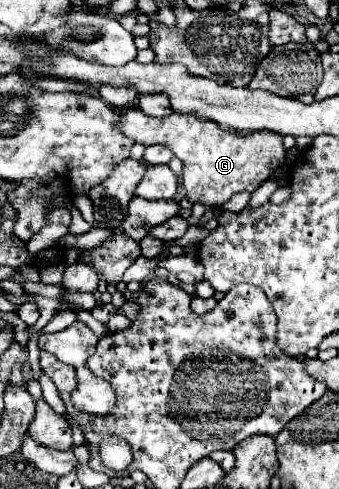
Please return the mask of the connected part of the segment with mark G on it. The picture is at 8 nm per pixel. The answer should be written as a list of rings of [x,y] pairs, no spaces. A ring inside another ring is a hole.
[[[123,106],[119,110],[119,120],[117,120],[117,128],[131,138],[133,142],[145,144],[145,146],[153,146],[153,144],[163,144],[167,146],[181,162],[183,162],[183,170],[187,176],[191,176],[191,188],[187,190],[187,198],[191,202],[201,202],[205,206],[221,206],[225,202],[229,202],[229,198],[237,192],[253,192],[261,182],[265,182],[269,176],[281,176],[283,174],[283,164],[285,164],[285,156],[287,150],[283,148],[283,136],[277,136],[275,132],[247,132],[241,134],[237,130],[231,128],[223,128],[213,120],[205,120],[205,118],[197,118],[197,116],[189,116],[189,114],[171,114],[167,118],[153,118],[147,116],[145,112],[141,112],[139,106]]]

